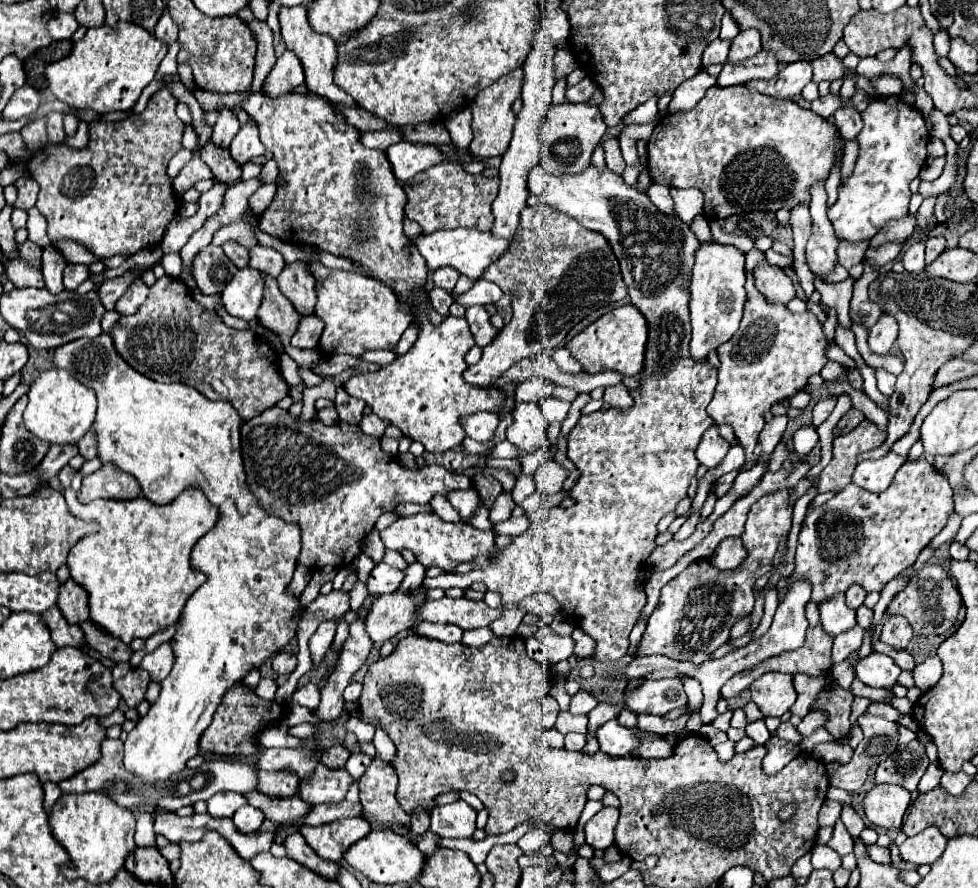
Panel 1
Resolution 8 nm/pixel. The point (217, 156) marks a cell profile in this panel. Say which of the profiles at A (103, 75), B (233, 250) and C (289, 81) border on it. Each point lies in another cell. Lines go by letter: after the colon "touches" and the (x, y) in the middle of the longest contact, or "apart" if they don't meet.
A: apart
B: apart
C: apart

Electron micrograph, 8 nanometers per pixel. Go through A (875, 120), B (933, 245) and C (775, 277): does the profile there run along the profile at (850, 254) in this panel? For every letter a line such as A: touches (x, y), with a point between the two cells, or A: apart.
A: touches (854, 241)
B: apart
C: apart

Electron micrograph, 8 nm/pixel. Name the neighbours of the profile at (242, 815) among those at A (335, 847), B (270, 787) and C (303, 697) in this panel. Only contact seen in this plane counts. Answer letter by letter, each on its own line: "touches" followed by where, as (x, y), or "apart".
A: apart
B: apart
C: apart

